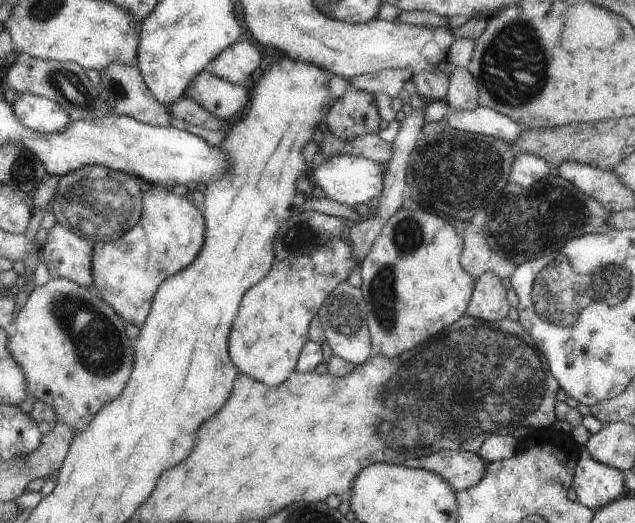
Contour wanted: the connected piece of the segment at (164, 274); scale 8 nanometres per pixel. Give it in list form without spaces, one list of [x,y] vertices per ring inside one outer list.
[[[152,184],[142,197],[142,214],[137,224],[116,240],[93,243],[93,287],[127,323],[144,324],[161,282],[185,269],[200,252],[205,240],[204,221],[202,214],[188,200],[184,200],[184,196],[173,194],[169,187]]]

